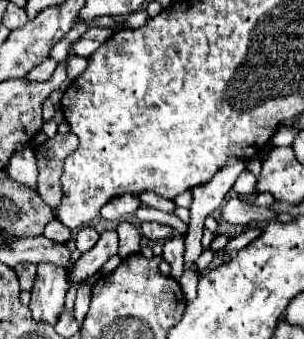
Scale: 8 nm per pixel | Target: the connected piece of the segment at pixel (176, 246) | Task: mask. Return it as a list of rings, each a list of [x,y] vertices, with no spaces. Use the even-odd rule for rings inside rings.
[[[173,236],[173,238],[169,238],[169,240],[165,240],[163,242],[163,260],[165,262],[169,262],[169,266],[171,266],[171,278],[173,280],[179,280],[181,278],[181,274],[183,274],[183,250],[185,250],[185,246],[183,246],[183,236]]]

